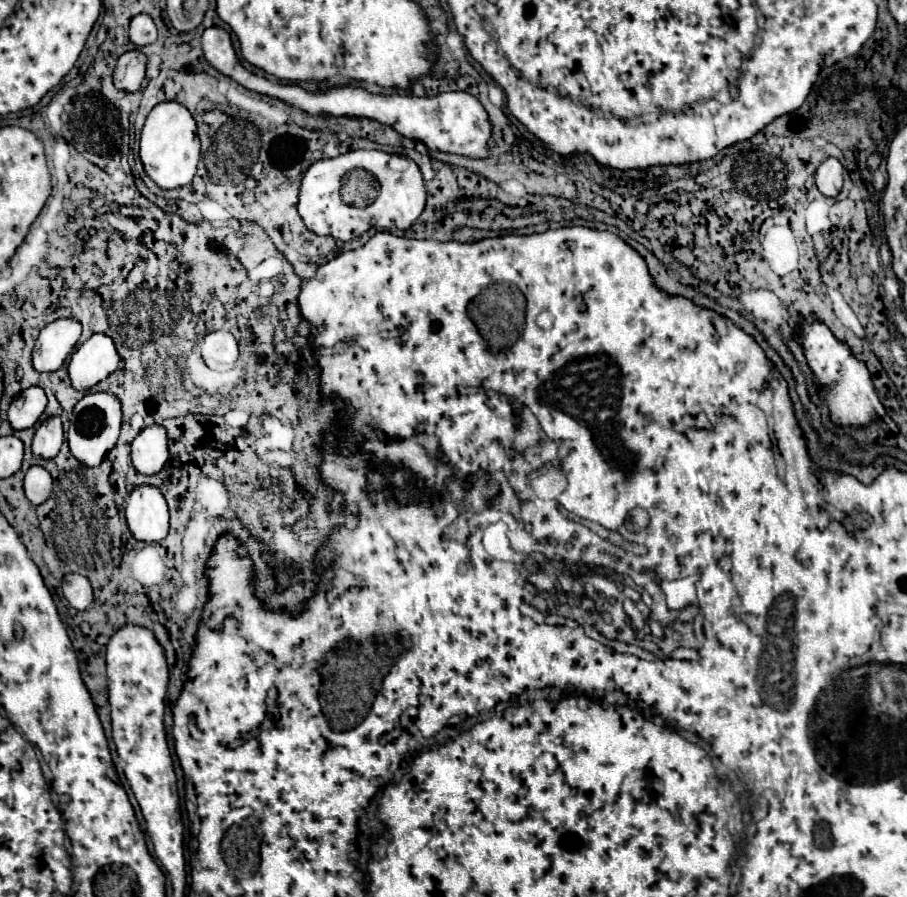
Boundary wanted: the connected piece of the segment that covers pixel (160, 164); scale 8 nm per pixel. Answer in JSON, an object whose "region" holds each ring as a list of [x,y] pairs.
{"region":[[[158,103],[150,111],[142,129],[140,159],[146,173],[162,189],[176,189],[192,181],[200,163],[200,139],[196,135],[196,121],[182,103]]]}

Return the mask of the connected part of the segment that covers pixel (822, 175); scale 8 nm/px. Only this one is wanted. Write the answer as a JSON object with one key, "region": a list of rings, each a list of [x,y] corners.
{"region":[[[828,157],[816,169],[816,187],[820,189],[820,193],[824,193],[826,197],[836,197],[842,189],[842,173],[844,173],[844,167],[840,165],[840,161],[834,157]]]}

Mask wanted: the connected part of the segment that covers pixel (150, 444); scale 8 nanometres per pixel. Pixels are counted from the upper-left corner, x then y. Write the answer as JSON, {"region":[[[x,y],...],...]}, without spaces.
{"region":[[[160,423],[144,427],[132,441],[132,463],[138,473],[158,473],[168,461],[168,457],[168,435]]]}

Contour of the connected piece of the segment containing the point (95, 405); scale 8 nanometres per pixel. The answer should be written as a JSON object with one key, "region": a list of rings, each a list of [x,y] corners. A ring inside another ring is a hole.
{"region":[[[86,393],[74,407],[74,415],[70,419],[70,429],[68,429],[68,445],[72,455],[88,465],[96,467],[102,463],[106,453],[116,445],[118,435],[120,435],[120,425],[122,425],[122,409],[120,401],[112,393]]]}

